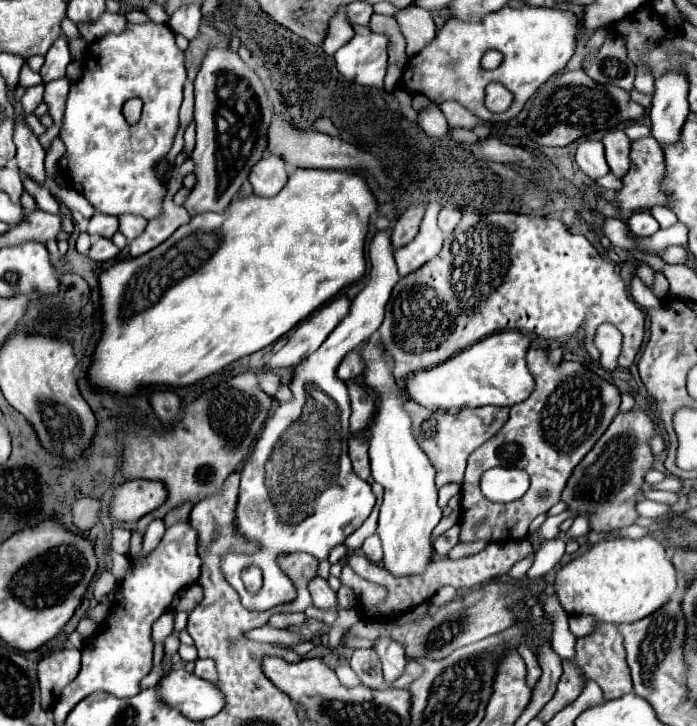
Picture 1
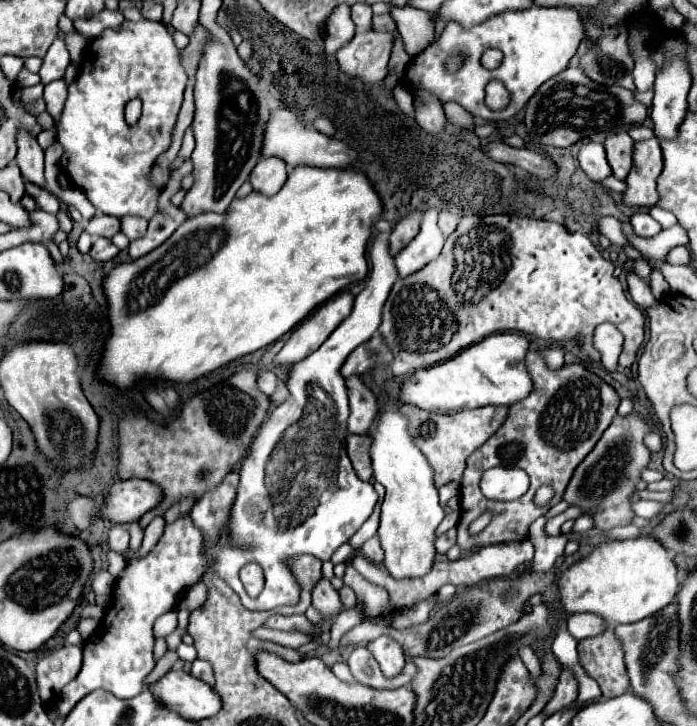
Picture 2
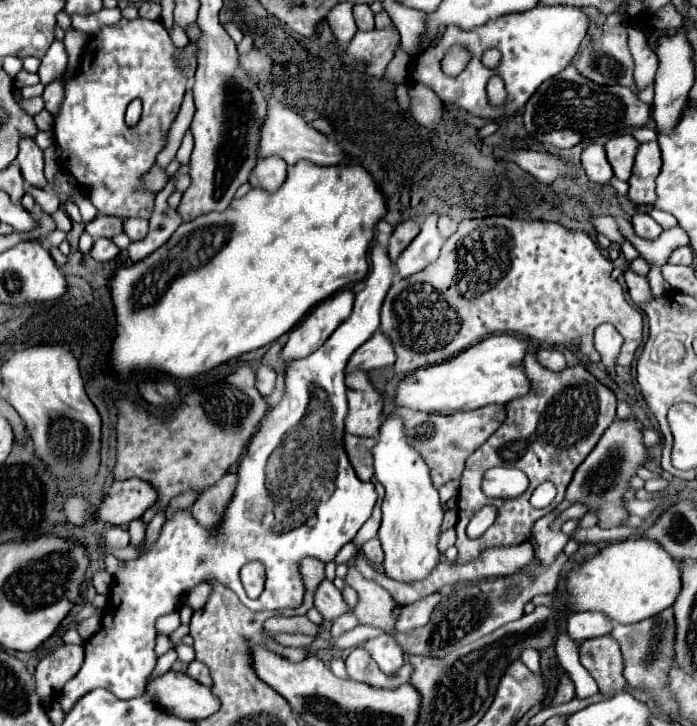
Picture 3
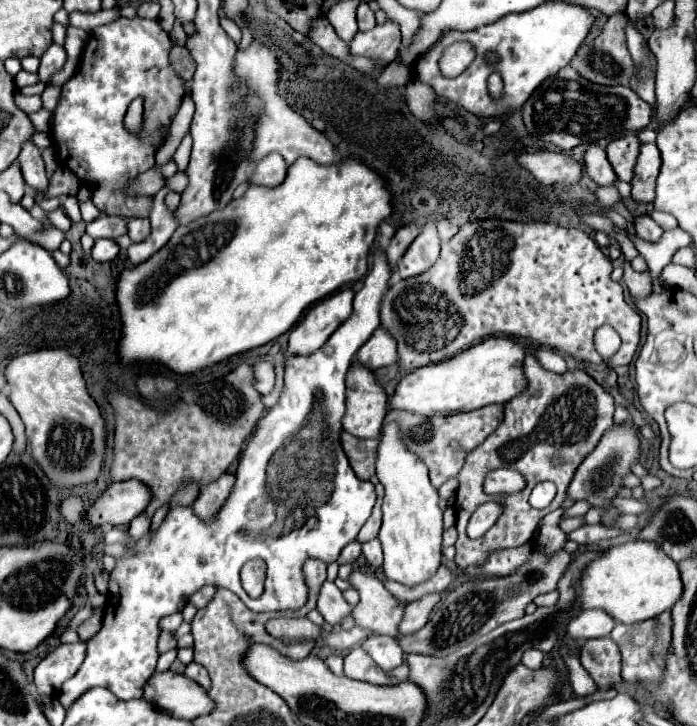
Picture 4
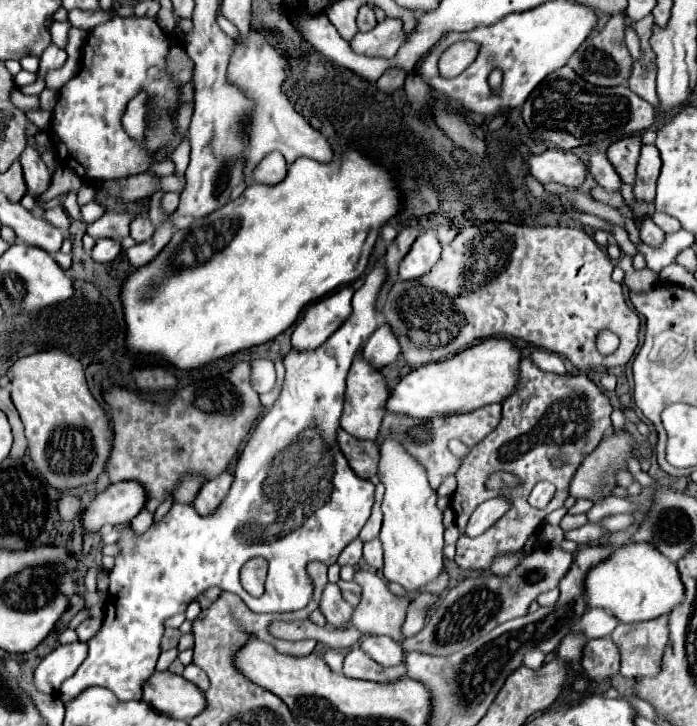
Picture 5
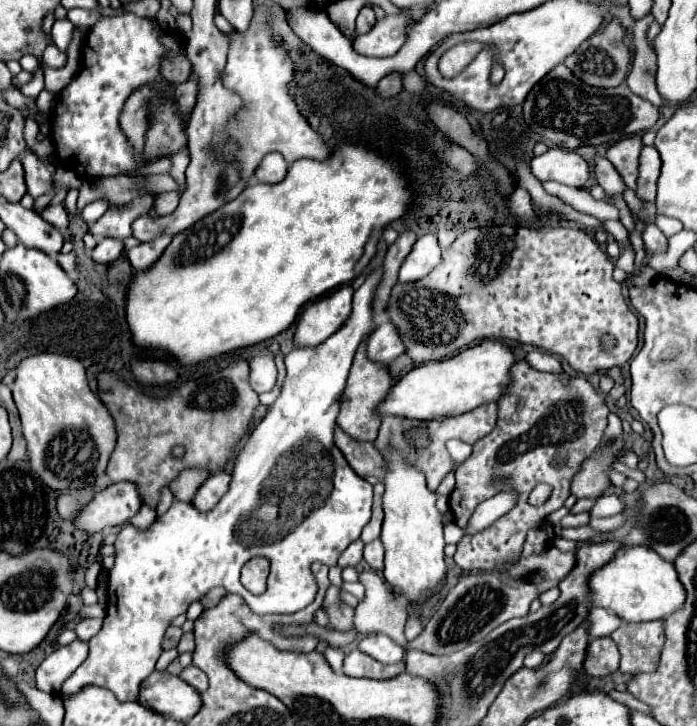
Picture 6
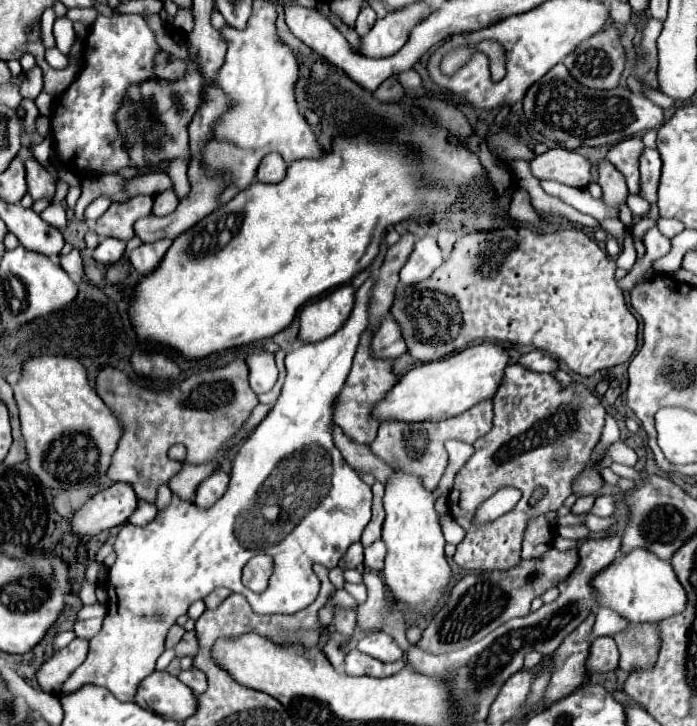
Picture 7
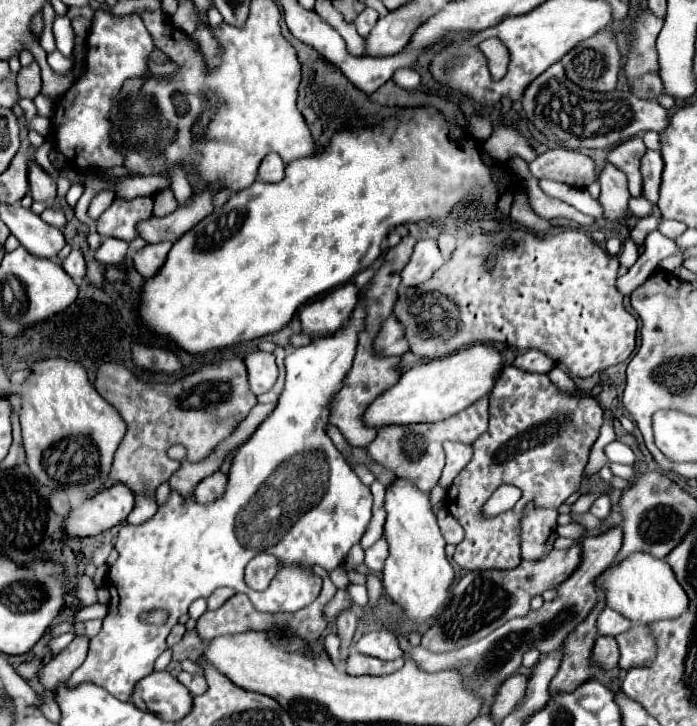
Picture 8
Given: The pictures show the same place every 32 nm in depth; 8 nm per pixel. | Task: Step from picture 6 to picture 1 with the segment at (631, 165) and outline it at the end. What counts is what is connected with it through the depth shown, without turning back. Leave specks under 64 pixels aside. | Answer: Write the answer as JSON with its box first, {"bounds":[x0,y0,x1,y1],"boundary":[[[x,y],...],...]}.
{"bounds":[602,130,632,178],"boundary":[[[614,130],[604,136],[602,144],[606,148],[606,162],[610,166],[610,172],[616,178],[622,178],[624,172],[628,172],[628,168],[630,168],[628,156],[630,156],[632,140],[626,136],[624,130]]]}

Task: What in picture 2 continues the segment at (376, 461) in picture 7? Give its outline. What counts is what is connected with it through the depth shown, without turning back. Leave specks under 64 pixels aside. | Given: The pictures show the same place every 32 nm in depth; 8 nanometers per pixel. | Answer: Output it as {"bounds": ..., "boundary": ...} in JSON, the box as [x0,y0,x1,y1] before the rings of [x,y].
{"bounds":[346,436,372,480],"boundary":[[[348,436],[346,438],[346,450],[348,456],[352,460],[352,466],[356,470],[356,474],[362,480],[370,480],[372,478],[372,460],[370,460],[370,446],[372,446],[372,438],[370,436]]]}

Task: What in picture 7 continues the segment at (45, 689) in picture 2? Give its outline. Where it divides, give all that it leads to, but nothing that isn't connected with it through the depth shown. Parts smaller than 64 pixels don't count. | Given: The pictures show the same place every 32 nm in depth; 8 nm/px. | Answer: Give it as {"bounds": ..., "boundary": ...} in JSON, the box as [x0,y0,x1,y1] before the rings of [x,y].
{"bounds":[36,638,88,694],"boundary":[[[76,638],[66,648],[52,654],[48,662],[42,664],[36,678],[44,692],[58,694],[62,690],[62,684],[68,680],[68,676],[78,668],[88,654],[88,640]]]}

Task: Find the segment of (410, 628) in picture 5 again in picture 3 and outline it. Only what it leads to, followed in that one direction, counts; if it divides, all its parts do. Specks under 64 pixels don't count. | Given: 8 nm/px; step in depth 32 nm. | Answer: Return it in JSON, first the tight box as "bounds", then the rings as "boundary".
{"bounds":[396,594,442,632],"boundary":[[[430,594],[410,606],[404,606],[402,608],[402,614],[396,622],[396,630],[398,632],[408,632],[408,630],[414,630],[416,626],[424,626],[434,610],[434,606],[442,600],[440,594]]]}

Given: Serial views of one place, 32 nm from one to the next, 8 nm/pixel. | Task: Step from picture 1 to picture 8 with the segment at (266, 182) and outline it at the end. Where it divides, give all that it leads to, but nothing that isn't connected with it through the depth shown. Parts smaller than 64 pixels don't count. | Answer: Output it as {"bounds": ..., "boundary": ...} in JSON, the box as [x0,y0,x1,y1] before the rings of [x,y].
{"bounds":[258,152,286,182],"boundary":[[[272,152],[262,160],[260,170],[258,170],[258,178],[262,182],[280,182],[284,178],[284,168],[286,168],[286,164],[282,162],[282,158]]]}

